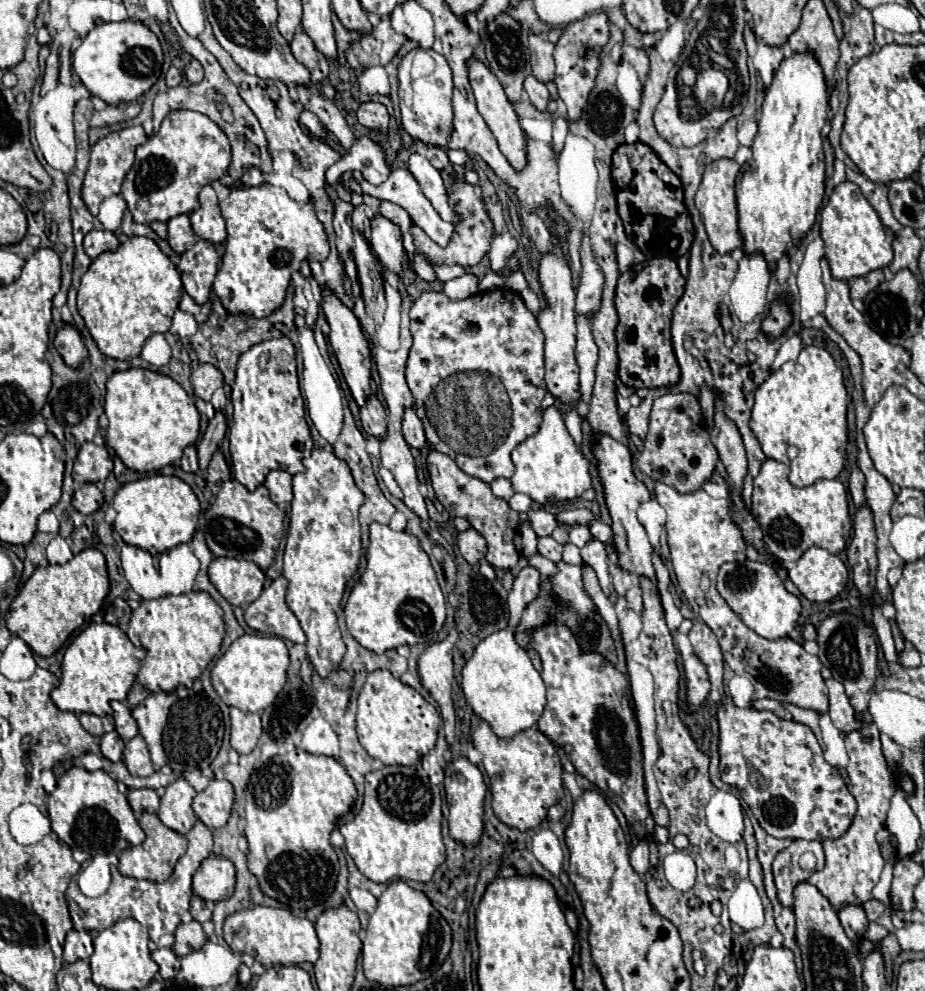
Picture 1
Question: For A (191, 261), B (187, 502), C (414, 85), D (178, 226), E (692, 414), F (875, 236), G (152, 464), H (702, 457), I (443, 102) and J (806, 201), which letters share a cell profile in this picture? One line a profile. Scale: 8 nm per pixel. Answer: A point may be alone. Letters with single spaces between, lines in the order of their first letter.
A
B
C I
D
E H
F
G
J

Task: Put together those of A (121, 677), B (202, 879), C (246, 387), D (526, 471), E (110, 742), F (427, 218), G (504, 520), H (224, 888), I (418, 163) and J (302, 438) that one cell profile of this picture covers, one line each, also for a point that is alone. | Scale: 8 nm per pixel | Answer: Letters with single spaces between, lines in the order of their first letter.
A
B H
C J
D
E
F
G
I

